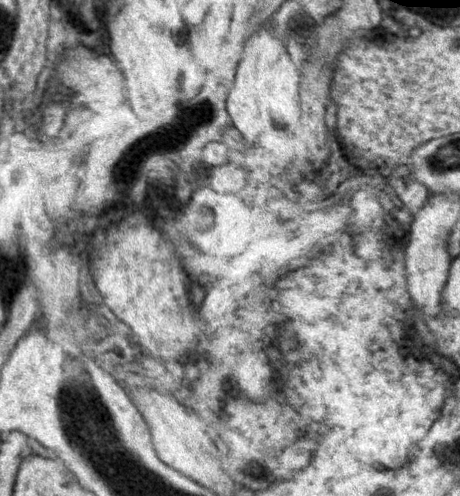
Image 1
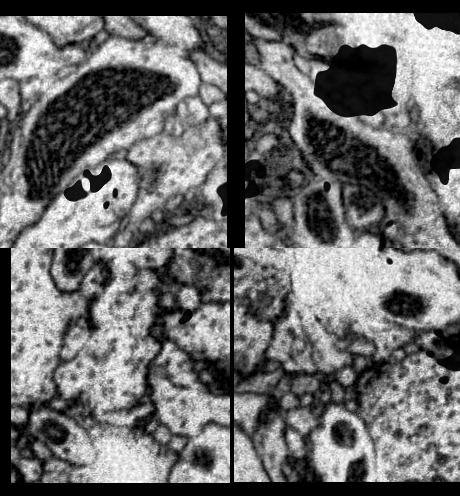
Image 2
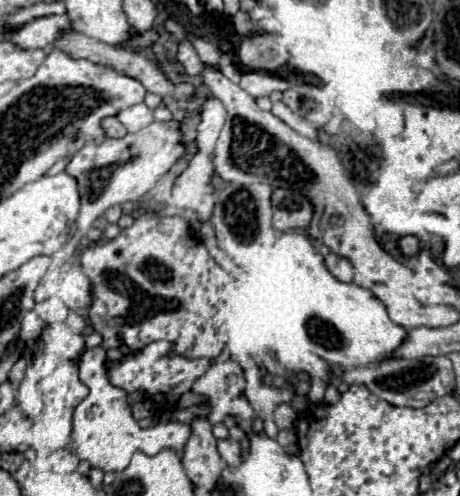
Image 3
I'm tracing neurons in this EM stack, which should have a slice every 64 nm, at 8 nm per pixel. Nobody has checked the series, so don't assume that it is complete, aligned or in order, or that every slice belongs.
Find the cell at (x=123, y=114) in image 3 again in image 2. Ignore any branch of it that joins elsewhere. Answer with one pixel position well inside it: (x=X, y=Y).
(x=191, y=112)

